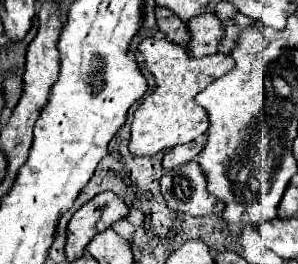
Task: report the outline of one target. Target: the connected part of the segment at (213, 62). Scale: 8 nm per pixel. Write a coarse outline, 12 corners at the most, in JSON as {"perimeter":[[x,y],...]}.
{"perimeter":[[146,38],[156,88],[134,112],[128,150],[154,156],[208,130],[194,102],[232,68],[226,54]]}

